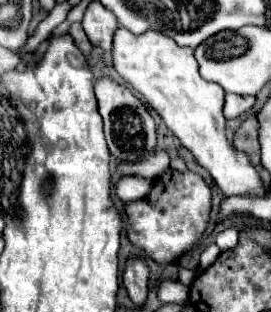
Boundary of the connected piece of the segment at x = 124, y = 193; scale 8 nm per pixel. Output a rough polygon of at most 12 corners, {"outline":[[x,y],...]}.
{"outline":[[125,176],[115,194],[123,202],[145,198],[155,180]]}

